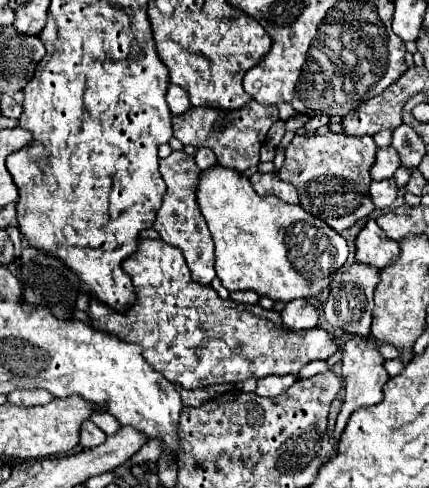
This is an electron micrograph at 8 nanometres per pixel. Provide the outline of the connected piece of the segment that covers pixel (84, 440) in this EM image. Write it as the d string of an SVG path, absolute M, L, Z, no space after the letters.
M84 422L82 424L82 428L80 428L80 444L84 448L100 446L104 440L106 440L106 434L98 426L94 426L92 422Z

